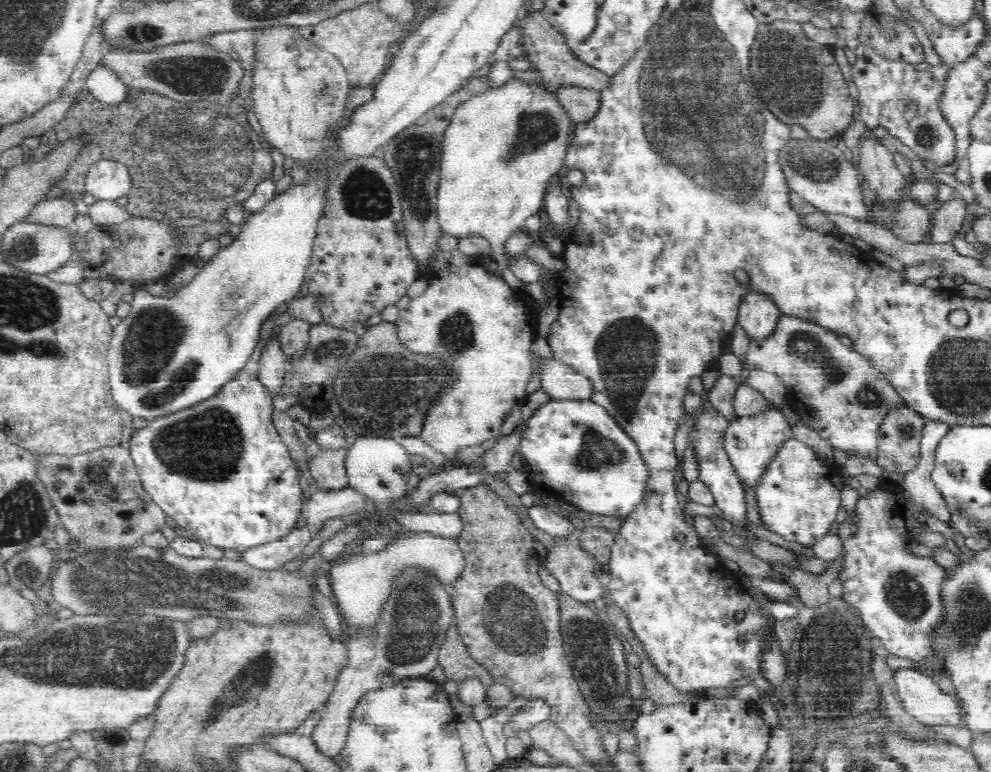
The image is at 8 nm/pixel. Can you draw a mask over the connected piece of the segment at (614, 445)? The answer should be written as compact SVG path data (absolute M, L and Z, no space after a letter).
M551 400L534 411L525 423L518 448L531 472L527 477L534 492L550 499L562 500L590 513L622 519L640 504L646 489L646 465L634 441L618 428L606 410L590 400Z

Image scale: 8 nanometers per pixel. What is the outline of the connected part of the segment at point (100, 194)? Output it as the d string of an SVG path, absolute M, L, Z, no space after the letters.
M98 160L88 168L83 191L97 201L113 201L127 196L133 186L129 169L118 161Z

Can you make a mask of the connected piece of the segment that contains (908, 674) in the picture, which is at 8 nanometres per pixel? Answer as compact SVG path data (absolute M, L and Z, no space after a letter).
M914 669L895 671L895 683L904 708L928 726L964 726L958 701L944 693L931 677Z

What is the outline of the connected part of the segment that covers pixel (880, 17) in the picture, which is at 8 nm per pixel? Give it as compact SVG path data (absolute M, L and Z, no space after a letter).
M873 5L861 10L865 13L860 22L859 42L890 61L918 64L924 61L924 50L912 26L892 14L884 14Z

